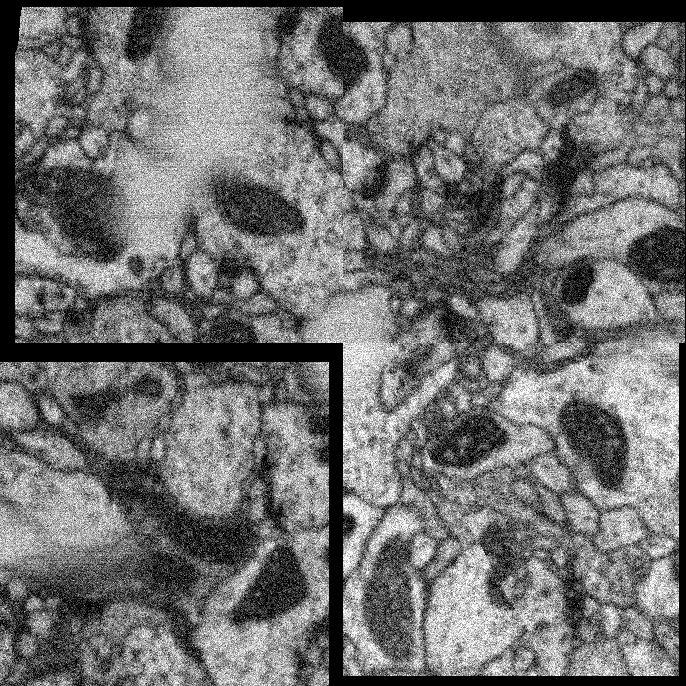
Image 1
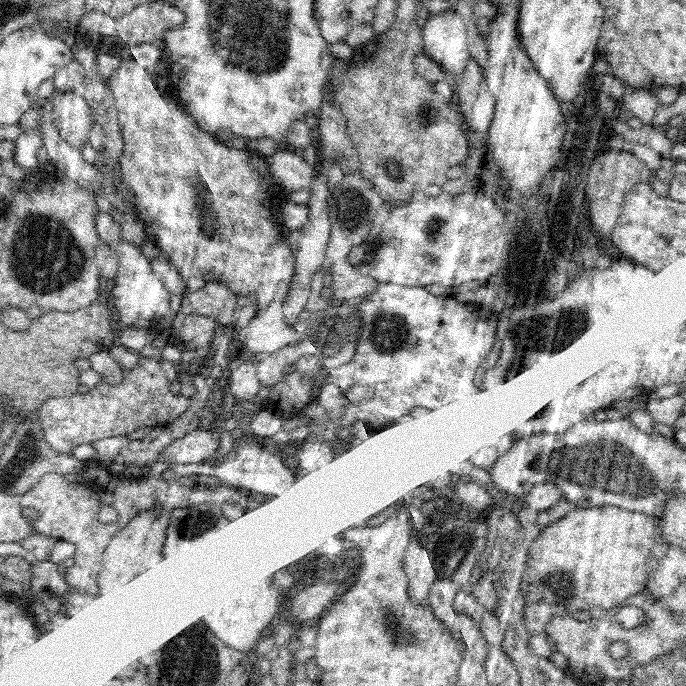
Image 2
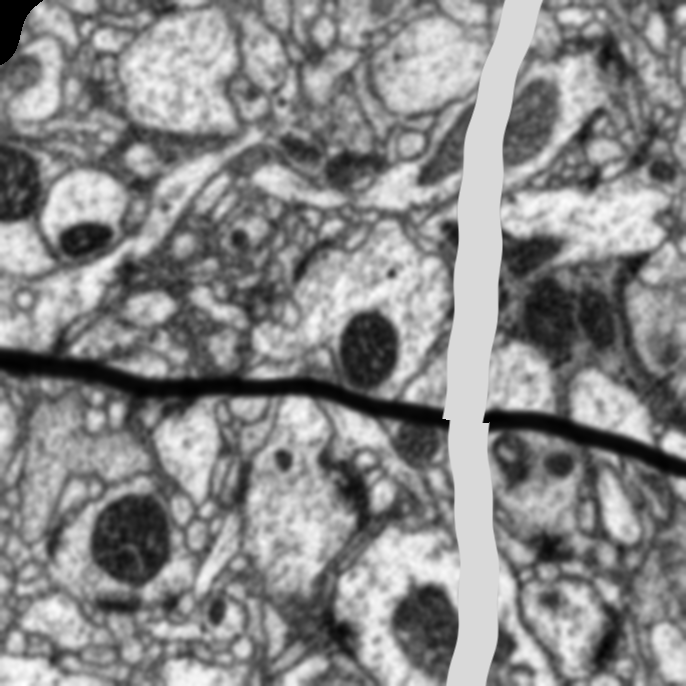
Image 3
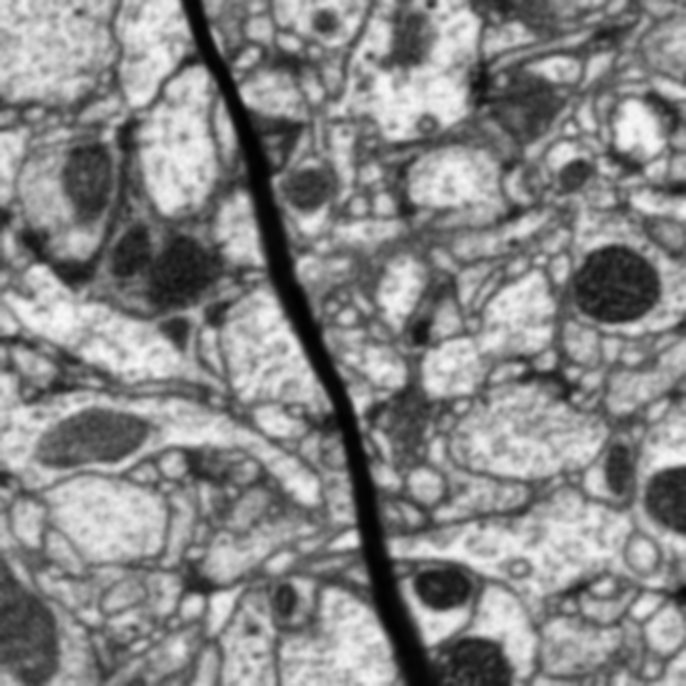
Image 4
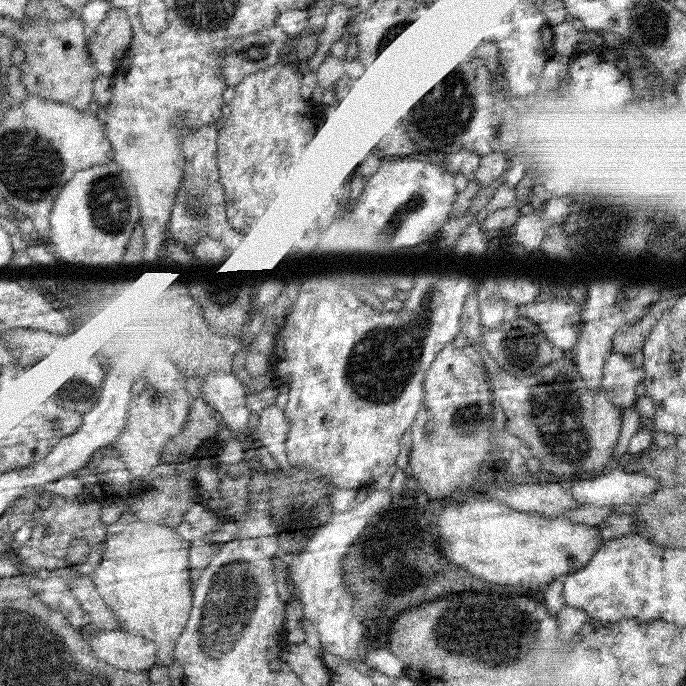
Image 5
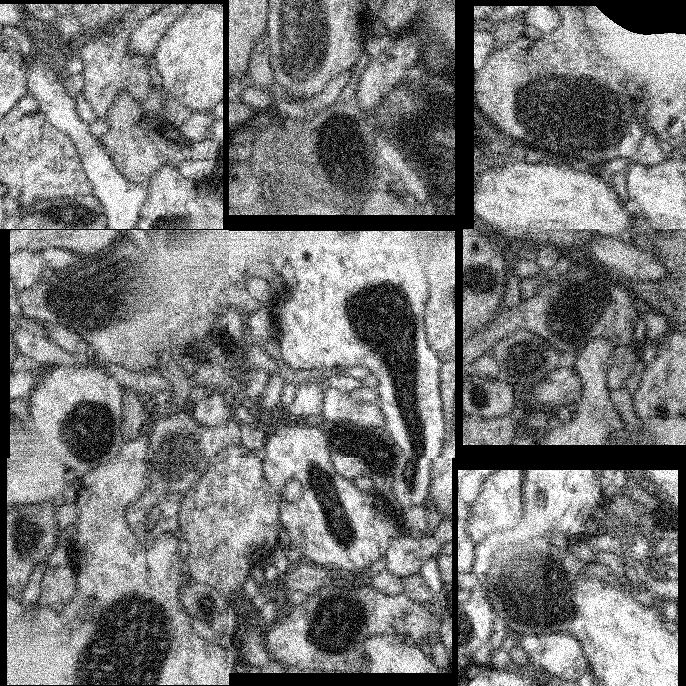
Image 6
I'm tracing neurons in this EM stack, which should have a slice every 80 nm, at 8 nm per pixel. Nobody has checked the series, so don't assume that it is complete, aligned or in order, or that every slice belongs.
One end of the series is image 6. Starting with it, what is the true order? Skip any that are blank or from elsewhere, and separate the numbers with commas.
6, 5, 4, 3, 2, 1

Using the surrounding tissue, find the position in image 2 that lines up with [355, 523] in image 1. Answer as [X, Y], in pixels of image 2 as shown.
[531, 424]

